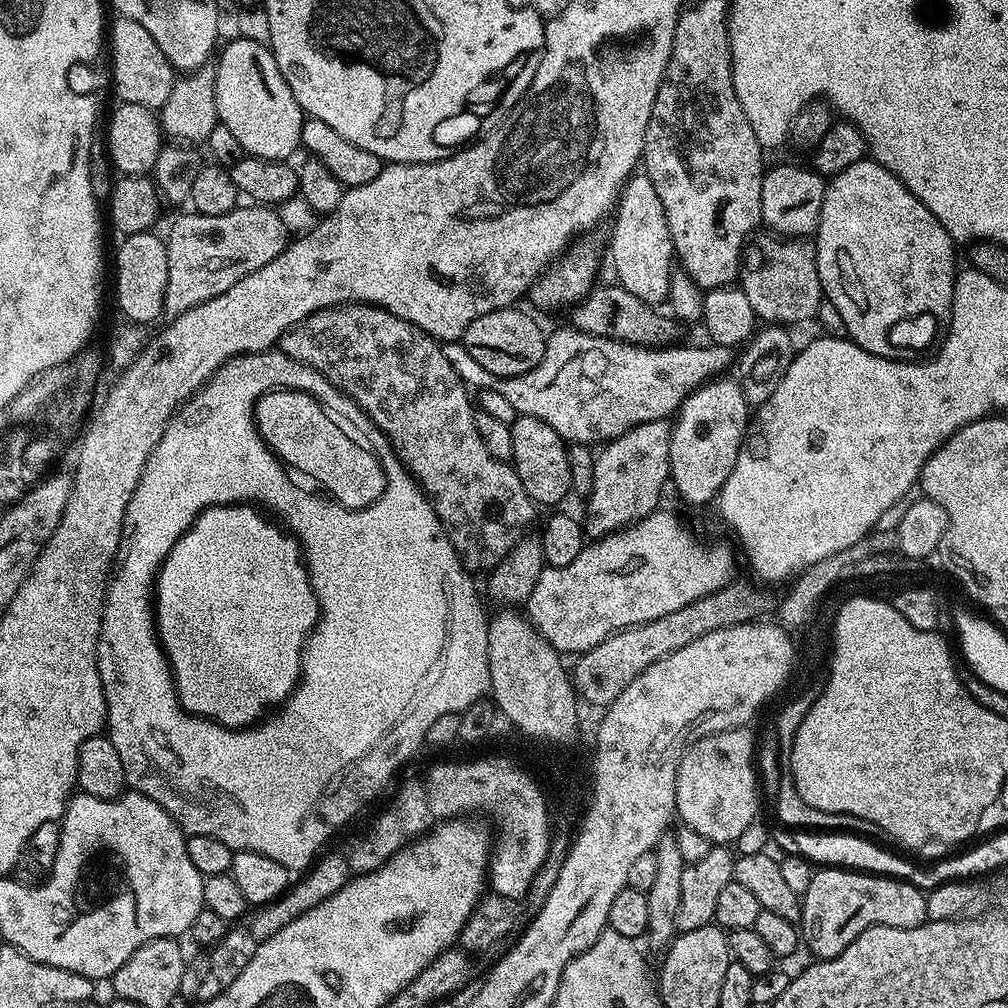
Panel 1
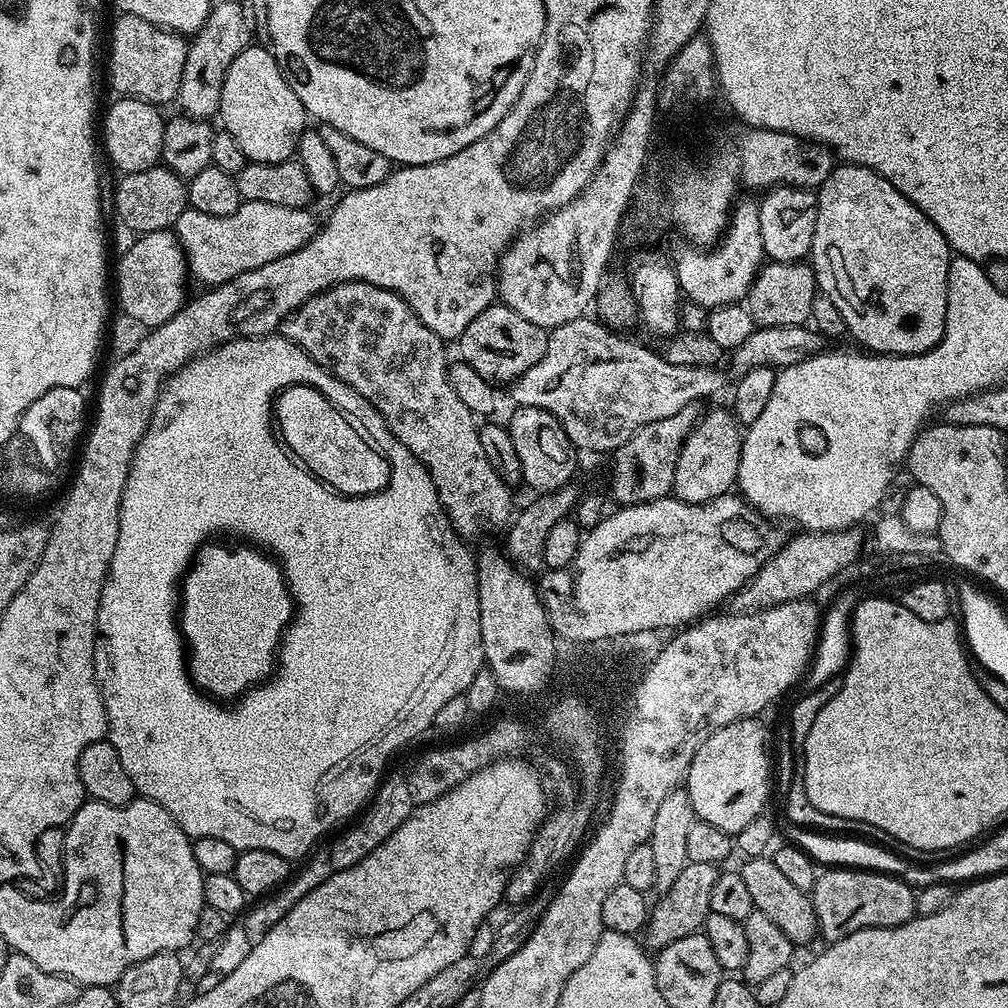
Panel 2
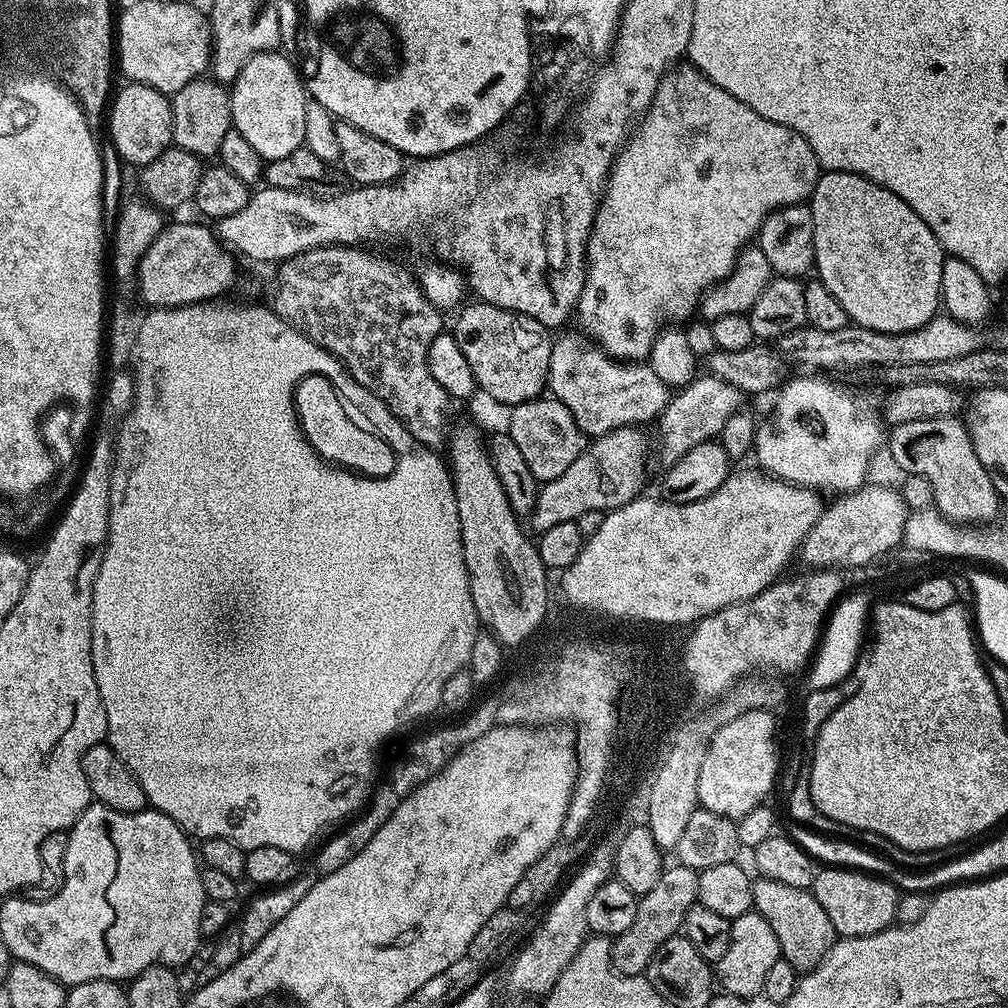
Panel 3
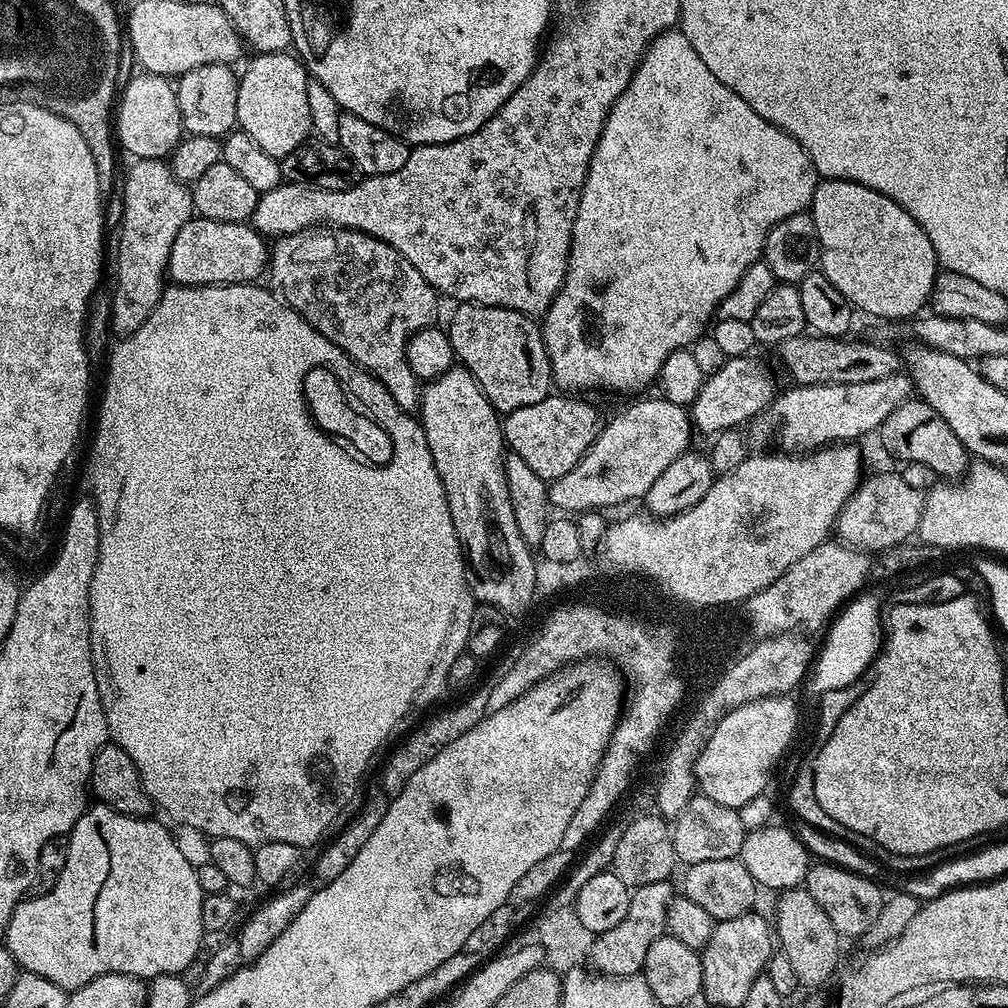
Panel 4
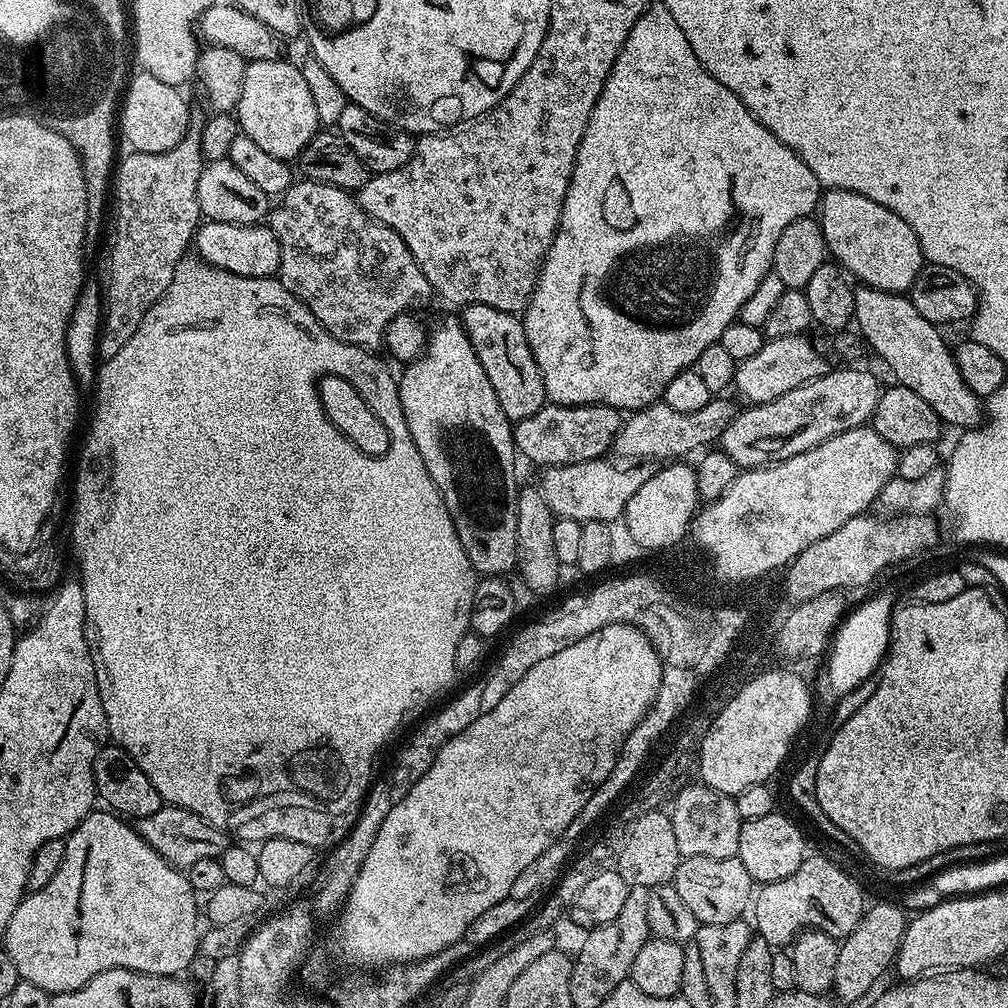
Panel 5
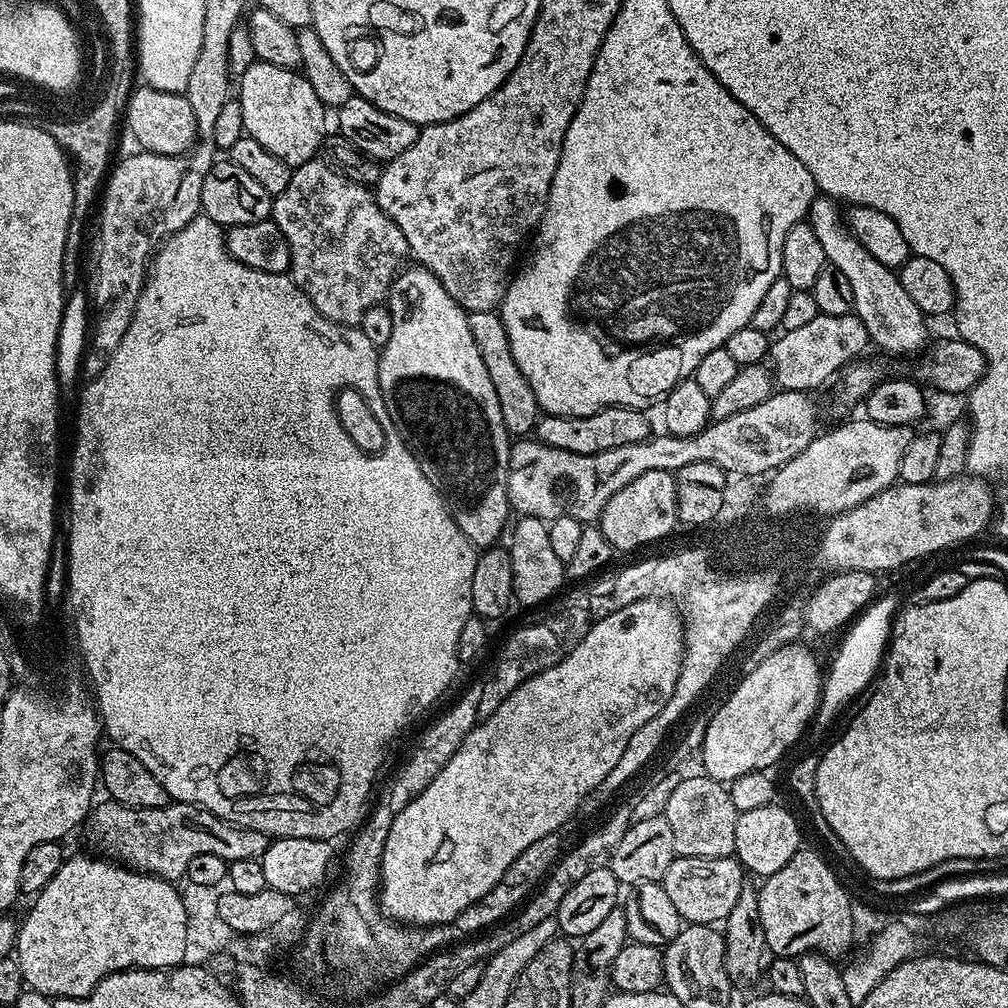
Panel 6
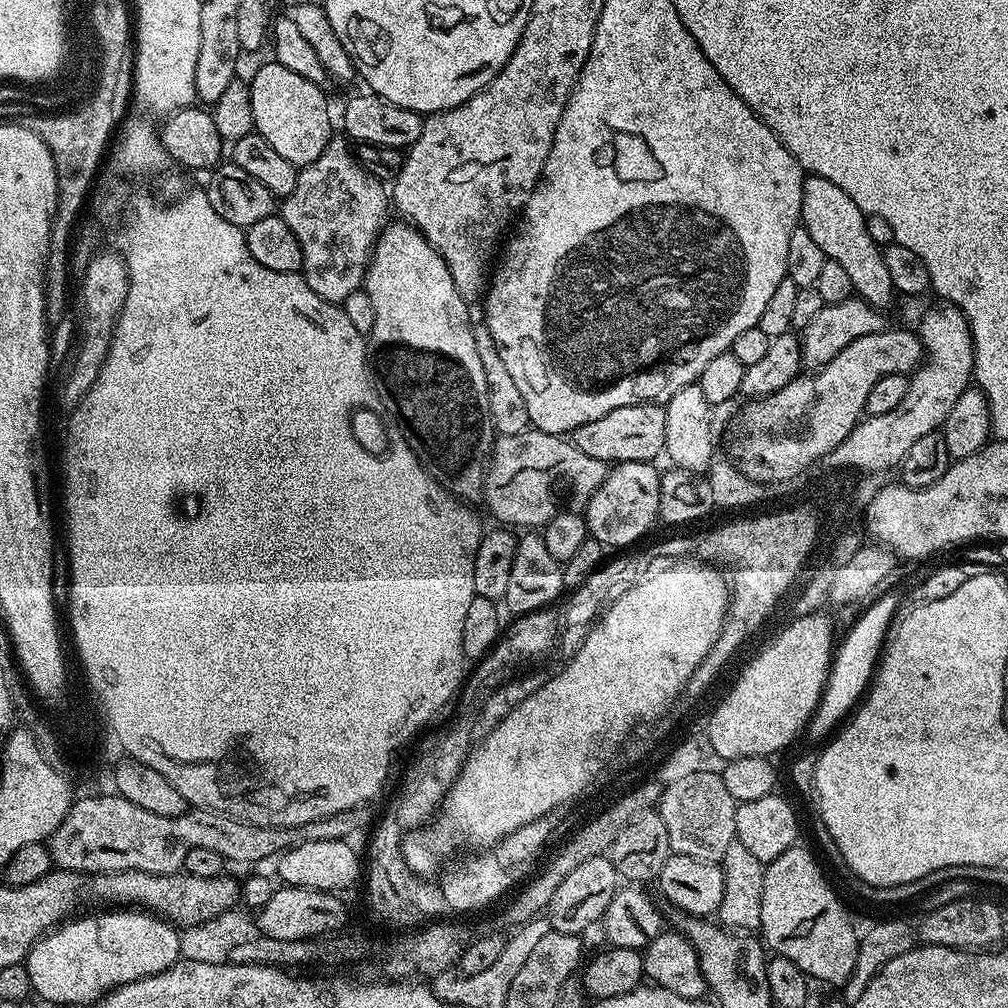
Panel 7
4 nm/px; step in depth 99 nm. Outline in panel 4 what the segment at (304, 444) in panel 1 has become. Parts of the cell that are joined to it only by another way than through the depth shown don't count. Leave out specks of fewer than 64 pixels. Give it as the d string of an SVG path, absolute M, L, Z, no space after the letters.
M315 368L304 376L304 401L308 403L308 412L323 432L343 442L357 457L374 465L388 464L392 457L390 434L382 430L382 426L374 418L366 414L358 414L354 406L350 406L350 398L342 390L338 378L328 368Z

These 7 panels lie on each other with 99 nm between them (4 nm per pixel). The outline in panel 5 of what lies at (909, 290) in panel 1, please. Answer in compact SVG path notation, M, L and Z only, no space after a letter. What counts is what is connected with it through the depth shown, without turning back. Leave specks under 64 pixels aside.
M845 188L827 189L820 198L818 219L828 256L853 281L881 288L884 292L904 294L911 289L926 263L914 230L910 230L894 210L878 206L878 202L866 198L866 194L854 194Z

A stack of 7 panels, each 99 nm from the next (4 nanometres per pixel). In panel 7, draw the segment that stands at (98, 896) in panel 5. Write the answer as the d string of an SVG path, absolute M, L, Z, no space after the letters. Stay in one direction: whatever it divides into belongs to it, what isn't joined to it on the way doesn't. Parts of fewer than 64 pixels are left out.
M132 906L100 911L61 923L28 951L26 963L37 997L52 1004L92 1006L123 984L158 974L181 959L180 932L163 916Z

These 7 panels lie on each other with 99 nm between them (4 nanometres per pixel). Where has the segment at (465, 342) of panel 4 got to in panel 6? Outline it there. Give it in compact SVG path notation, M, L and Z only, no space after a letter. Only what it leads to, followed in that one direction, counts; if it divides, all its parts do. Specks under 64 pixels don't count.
M469 312L468 321L470 334L474 334L474 342L478 342L478 354L482 354L482 363L486 365L486 374L490 374L490 382L494 382L494 394L498 394L502 422L509 437L527 437L540 420L542 409L538 398L534 398L534 390L530 390L530 382L526 382L526 374L522 374L522 370L518 370L518 362L514 362L504 323L496 312Z

